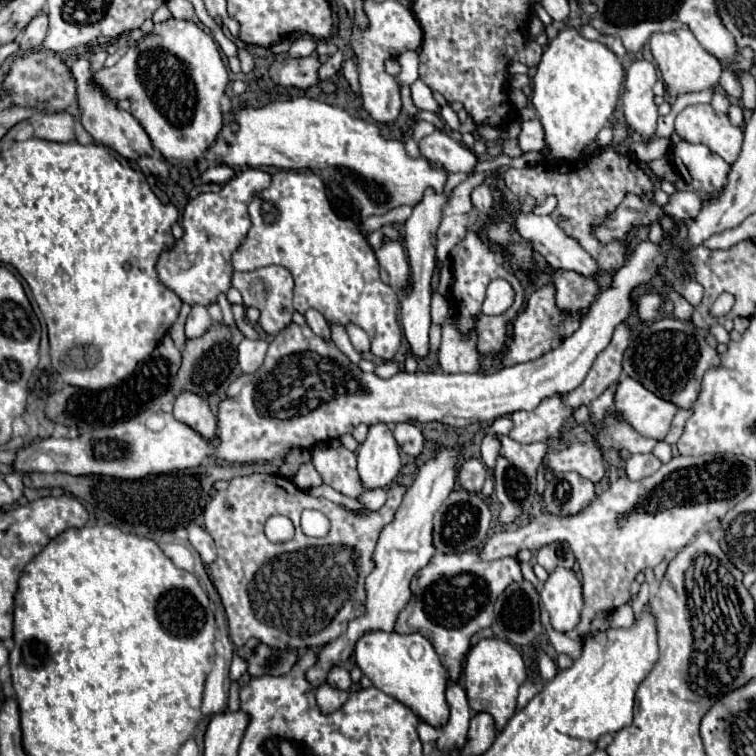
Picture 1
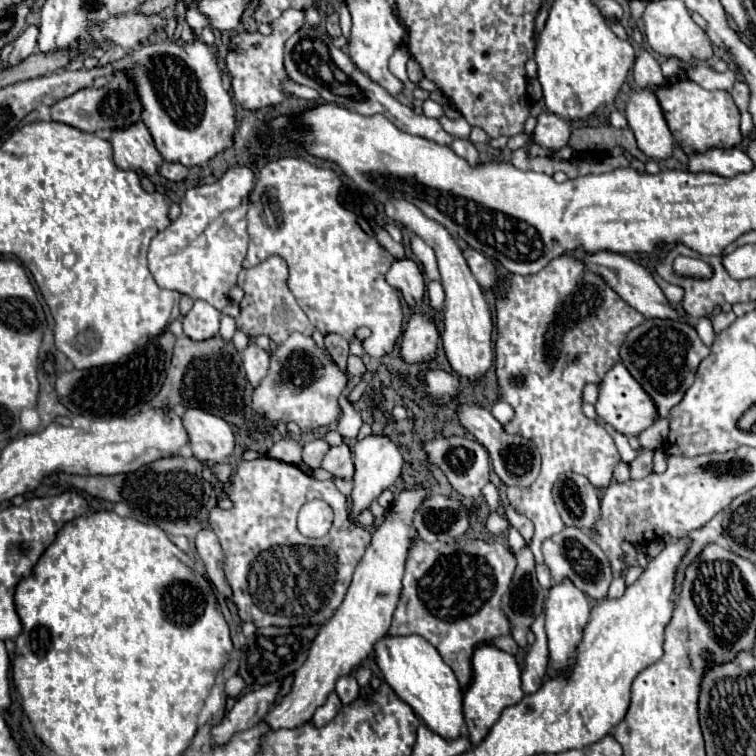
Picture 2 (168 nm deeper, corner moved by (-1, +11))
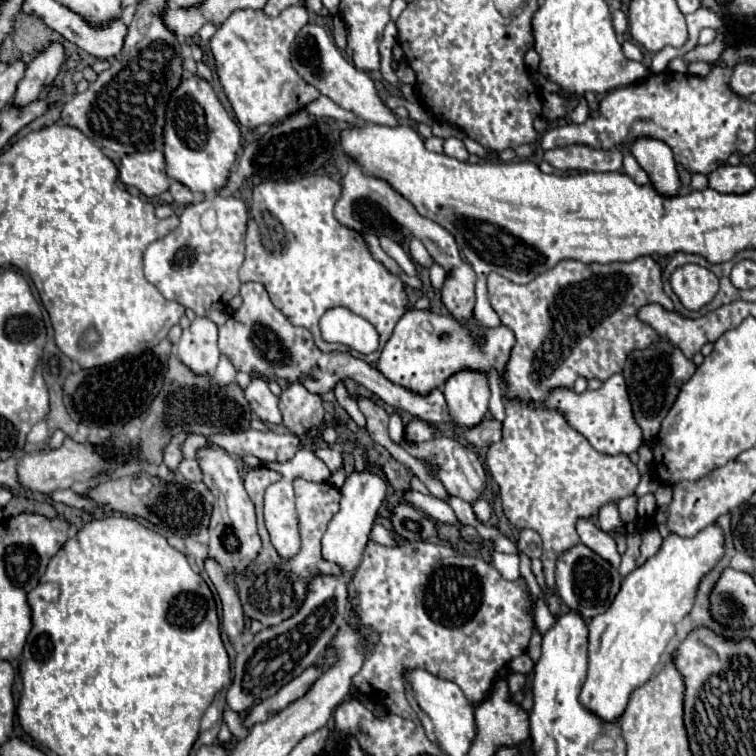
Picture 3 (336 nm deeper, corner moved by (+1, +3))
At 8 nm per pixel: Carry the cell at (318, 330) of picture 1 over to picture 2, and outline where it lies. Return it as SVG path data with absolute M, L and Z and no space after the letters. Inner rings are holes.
M326 334L326 336L324 336L324 344L326 344L326 350L330 352L332 360L338 362L338 366L340 366L342 370L346 370L348 340L344 340L344 338L338 336L338 334Z

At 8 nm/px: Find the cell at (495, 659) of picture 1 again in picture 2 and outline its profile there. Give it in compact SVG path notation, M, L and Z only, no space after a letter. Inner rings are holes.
M492 644L478 646L472 656L472 682L464 692L464 720L468 726L470 742L474 746L482 742L484 736L488 734L488 728L492 728L498 722L502 710L506 706L518 704L522 698L524 692L520 688L520 666L516 656Z

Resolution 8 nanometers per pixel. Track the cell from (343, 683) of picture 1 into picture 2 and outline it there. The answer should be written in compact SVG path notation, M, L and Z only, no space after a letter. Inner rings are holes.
M340 676L336 682L336 694L340 696L342 704L350 704L358 698L358 682L352 676Z

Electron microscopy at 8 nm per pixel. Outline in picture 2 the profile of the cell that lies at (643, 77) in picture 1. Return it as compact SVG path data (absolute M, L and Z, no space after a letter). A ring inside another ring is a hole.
M636 88L626 102L626 120L636 136L638 148L654 158L662 160L672 154L674 138L666 124L664 112L658 104L654 88Z

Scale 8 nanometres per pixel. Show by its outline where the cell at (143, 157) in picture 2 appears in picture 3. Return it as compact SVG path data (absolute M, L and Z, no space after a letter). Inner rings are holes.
M136 152L122 158L120 180L138 188L146 198L160 196L170 188L162 152Z

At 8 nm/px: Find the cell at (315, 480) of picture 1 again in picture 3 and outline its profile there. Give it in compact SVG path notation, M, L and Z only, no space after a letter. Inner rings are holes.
M320 448L316 450L316 454L320 456L320 460L324 460L324 464L330 468L330 472L336 472L342 468L342 454L336 450L336 448Z

